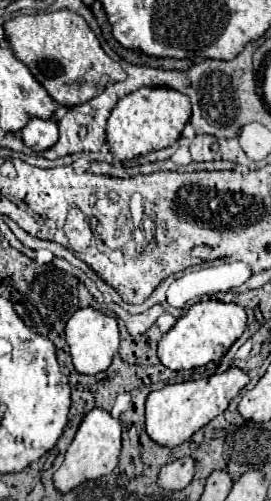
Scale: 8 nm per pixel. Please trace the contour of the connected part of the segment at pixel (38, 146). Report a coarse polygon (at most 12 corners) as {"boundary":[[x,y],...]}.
{"boundary":[[31,119],[23,141],[41,153],[57,143],[57,121]]}

